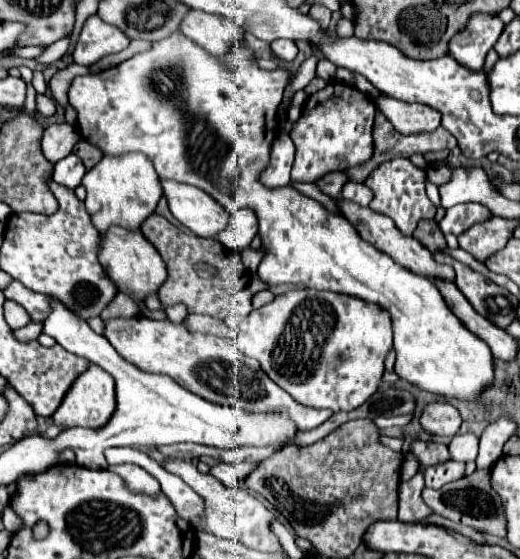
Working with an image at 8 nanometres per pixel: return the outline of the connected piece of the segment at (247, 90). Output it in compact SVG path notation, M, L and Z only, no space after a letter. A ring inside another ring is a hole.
M174 32L168 38L154 42L152 50L140 52L114 68L74 78L68 90L68 98L78 112L78 128L82 138L100 148L104 154L122 156L128 152L140 152L152 160L160 180L178 180L198 186L230 212L240 208L252 208L258 216L258 232L262 244L268 248L268 254L258 268L258 276L268 282L268 286L302 284L306 288L342 292L362 298L366 302L380 304L392 314L396 350L394 372L416 388L432 392L446 400L478 402L480 396L494 384L492 352L488 352L488 346L482 340L476 340L476 336L472 336L472 332L468 332L464 324L460 324L460 320L456 320L456 316L448 312L448 306L444 304L440 292L436 292L436 286L428 278L412 274L410 270L392 262L392 258L388 258L384 252L364 242L358 236L356 228L352 228L352 224L344 216L328 212L320 202L300 194L292 186L266 188L258 182L258 174L268 164L270 146L276 136L276 112L288 82L288 70L258 68L254 64L250 48L244 44L234 46L224 58L214 58L198 44L188 40L182 32ZM152 72L168 72L164 76L172 78L174 86L162 92L164 96L148 88ZM178 80L180 92L184 92L184 104L176 98Z

